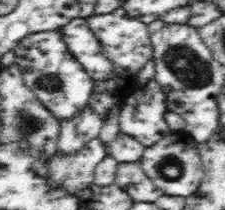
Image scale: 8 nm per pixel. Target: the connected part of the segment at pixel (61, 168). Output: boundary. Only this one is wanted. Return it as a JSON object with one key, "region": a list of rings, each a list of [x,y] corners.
{"region":[[[98,137],[87,141],[75,154],[53,154],[48,159],[48,184],[71,194],[93,183],[95,167],[109,154],[109,147]]]}

